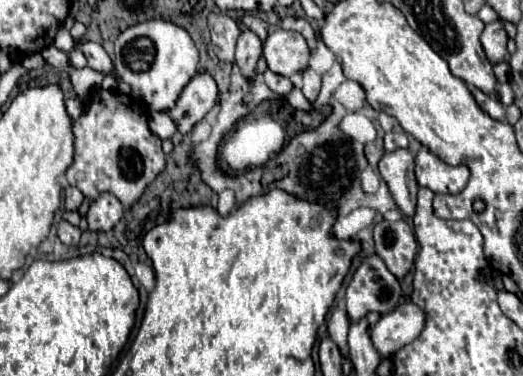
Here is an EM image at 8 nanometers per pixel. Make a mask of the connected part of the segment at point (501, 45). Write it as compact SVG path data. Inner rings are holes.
M501 21L485 25L485 31L481 33L481 43L485 49L485 55L491 65L497 65L507 55L507 33L503 29Z

